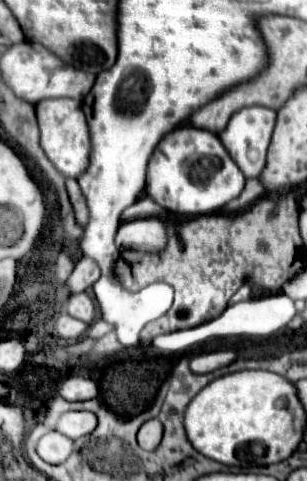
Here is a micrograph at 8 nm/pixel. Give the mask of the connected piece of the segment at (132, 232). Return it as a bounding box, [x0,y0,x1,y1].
[115,219,167,253]

